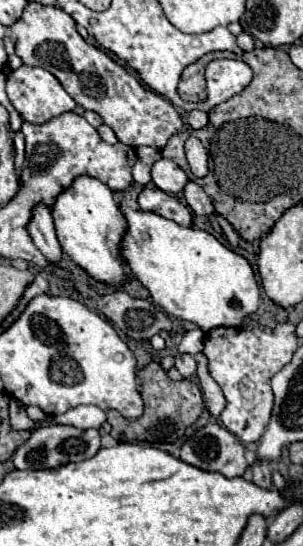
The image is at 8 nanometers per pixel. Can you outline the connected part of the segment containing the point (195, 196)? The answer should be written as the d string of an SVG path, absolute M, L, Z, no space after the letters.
M187 182L185 188L183 188L183 194L185 194L185 200L189 204L189 208L197 214L197 216L207 216L213 212L213 204L211 200L207 198L207 194L203 192L203 188L195 182Z

